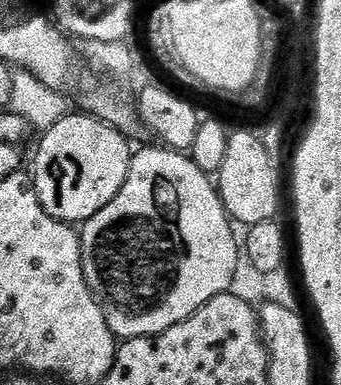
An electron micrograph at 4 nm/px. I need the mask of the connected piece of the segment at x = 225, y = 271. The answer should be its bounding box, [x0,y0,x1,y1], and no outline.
[79,146,241,341]

